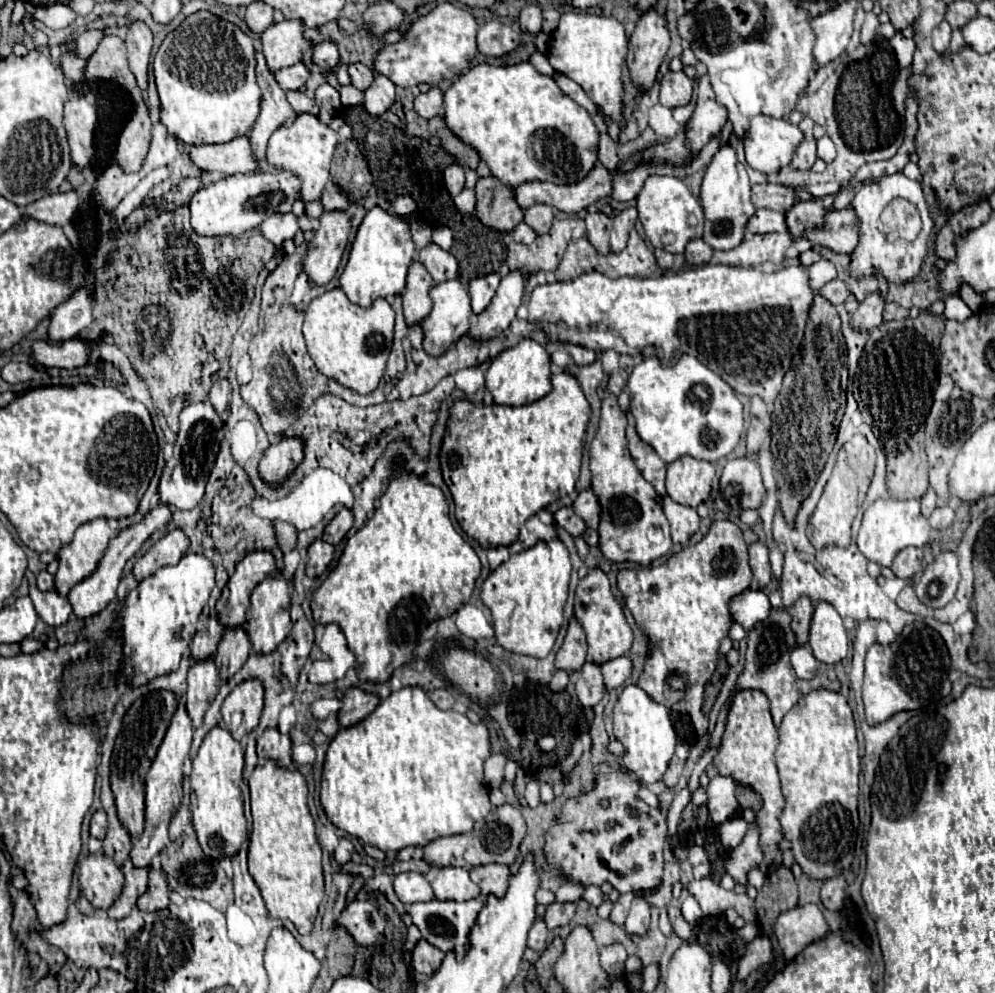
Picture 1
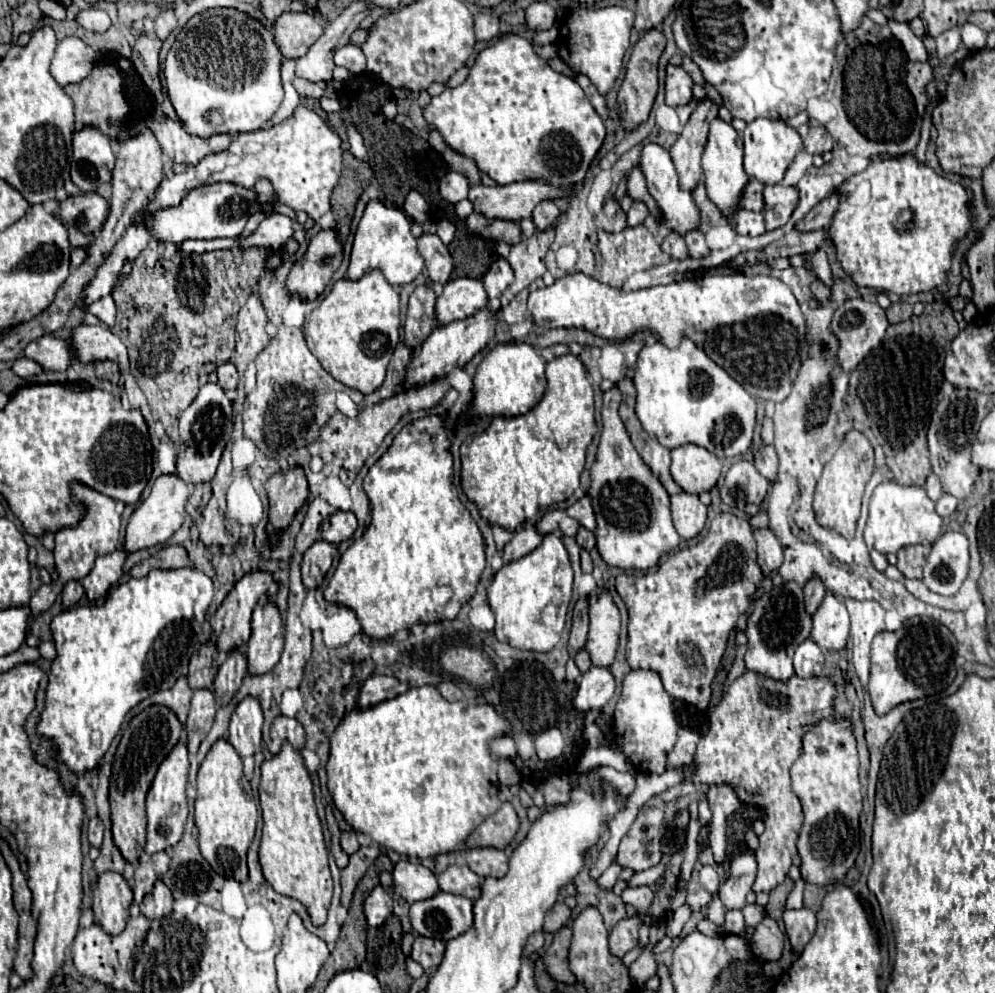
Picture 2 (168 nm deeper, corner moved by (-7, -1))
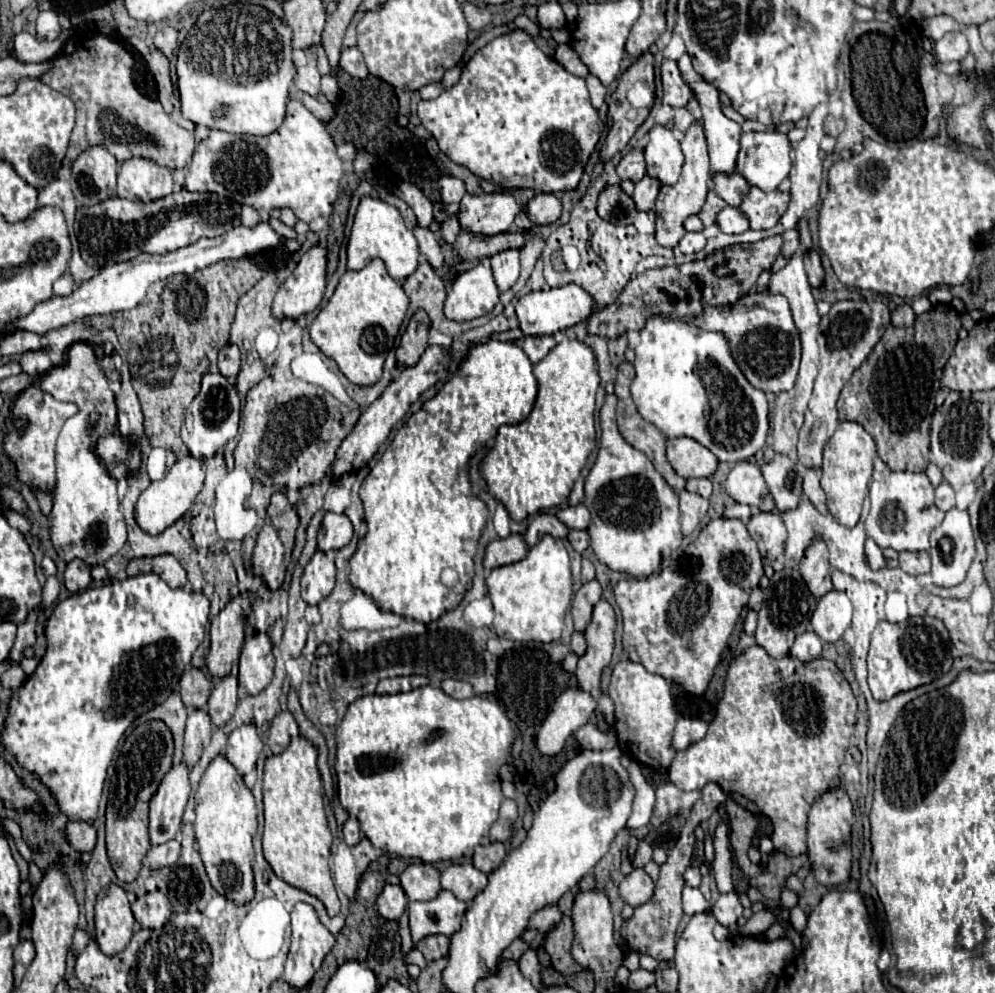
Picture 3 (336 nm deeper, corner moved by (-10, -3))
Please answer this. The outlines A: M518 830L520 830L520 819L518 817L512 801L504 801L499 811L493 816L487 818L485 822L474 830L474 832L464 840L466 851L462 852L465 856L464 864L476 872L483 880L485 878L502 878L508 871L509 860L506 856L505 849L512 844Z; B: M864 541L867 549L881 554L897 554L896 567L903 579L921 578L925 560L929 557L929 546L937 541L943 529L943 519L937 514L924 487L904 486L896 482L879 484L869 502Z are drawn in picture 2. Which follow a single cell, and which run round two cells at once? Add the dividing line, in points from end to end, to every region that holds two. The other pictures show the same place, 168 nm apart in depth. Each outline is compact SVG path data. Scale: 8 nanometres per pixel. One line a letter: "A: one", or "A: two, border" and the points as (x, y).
A: two, border (466, 849), (495, 847), (504, 851)
B: two, border (928, 546), (922, 543), (905, 545), (896, 553)

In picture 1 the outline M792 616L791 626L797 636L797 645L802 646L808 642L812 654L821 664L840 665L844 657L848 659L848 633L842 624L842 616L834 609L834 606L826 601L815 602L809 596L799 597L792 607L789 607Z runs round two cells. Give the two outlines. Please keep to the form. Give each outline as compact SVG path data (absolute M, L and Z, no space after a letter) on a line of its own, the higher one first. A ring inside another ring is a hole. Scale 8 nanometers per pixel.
M809 596L799 597L792 607L789 607L789 613L792 616L791 626L797 636L797 645L802 646L808 641L810 622L815 609L815 601Z
M826 601L815 602L814 613L812 614L812 622L810 622L808 645L812 650L812 654L821 664L840 665L838 661L842 661L844 657L848 659L848 633L842 624L842 616L834 609L834 606Z

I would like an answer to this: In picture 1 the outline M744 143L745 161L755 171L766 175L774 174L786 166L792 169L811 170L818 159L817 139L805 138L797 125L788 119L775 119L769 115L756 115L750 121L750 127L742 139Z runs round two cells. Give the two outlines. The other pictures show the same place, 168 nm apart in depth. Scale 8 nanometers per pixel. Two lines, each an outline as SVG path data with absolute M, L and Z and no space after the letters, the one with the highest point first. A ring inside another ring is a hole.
M756 115L750 121L750 127L744 134L743 143L745 161L755 171L766 175L774 174L791 163L794 150L804 139L804 134L797 125L789 122L788 119L775 119L769 115Z
M812 136L804 138L803 141L798 144L798 147L794 150L789 166L792 169L811 170L814 161L817 159L817 139Z

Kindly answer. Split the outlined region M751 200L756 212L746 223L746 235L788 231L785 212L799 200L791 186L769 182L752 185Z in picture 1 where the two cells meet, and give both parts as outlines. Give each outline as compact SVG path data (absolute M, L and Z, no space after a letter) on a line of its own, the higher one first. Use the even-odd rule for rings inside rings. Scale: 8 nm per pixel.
M768 182L752 185L751 200L756 209L786 212L796 200L799 200L799 197L791 186Z
M756 209L746 223L746 235L787 232L785 212L770 209Z

